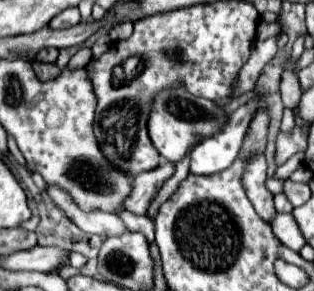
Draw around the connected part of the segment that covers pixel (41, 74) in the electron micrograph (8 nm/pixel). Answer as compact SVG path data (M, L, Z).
M31 61L33 63L33 69L35 69L35 73L37 73L37 77L39 77L39 81L51 81L51 79L57 79L59 77L59 73L61 73L61 69L57 67L57 65L47 65L47 63L39 63L39 61Z

